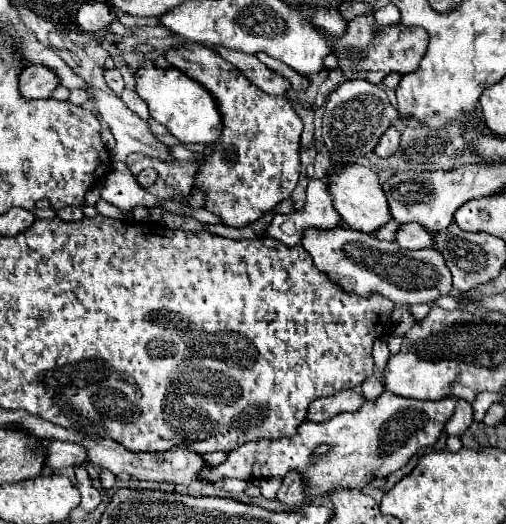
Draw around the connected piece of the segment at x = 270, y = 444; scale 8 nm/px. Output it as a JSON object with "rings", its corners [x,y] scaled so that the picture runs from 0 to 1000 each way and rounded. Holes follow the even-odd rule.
{"rings":[[[759,746],[743,765],[723,765],[708,784],[700,788],[672,788],[664,796],[656,796],[644,807],[617,807],[617,803],[601,803],[581,834],[557,834],[557,838],[510,838],[510,842],[494,842],[486,849],[474,849],[470,857],[462,857],[451,876],[423,891],[419,899],[403,899],[403,906],[419,918],[431,918],[439,910],[466,910],[466,914],[518,914],[518,910],[561,910],[569,899],[585,895],[593,899],[605,914],[609,914],[609,945],[640,945],[652,933],[668,933],[668,929],[723,929],[723,922],[731,922],[731,914],[739,910],[763,910],[775,899],[798,891],[806,884],[806,876],[826,861],[838,857],[846,849],[858,849],[881,811],[881,803],[893,796],[897,777],[901,777],[897,758],[877,758],[874,765],[814,765],[814,761],[798,761],[787,758],[771,746]],[[632,849],[656,849],[660,861],[644,872],[617,872],[617,861]]]}

